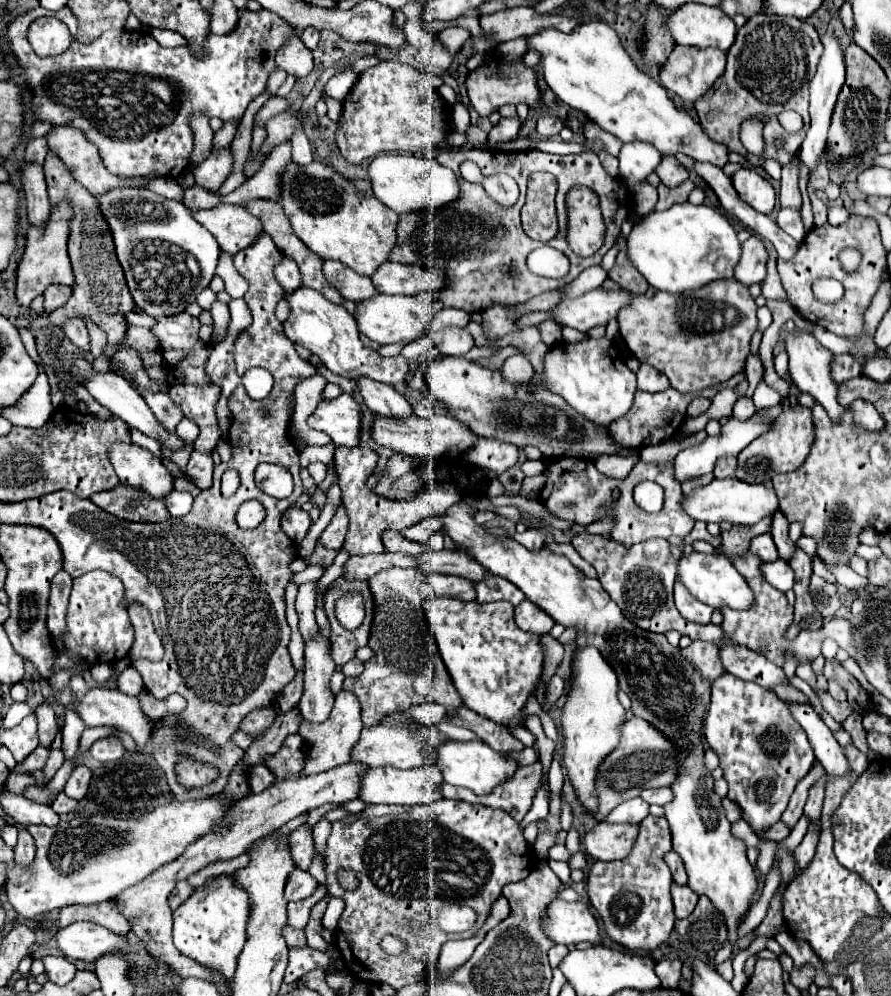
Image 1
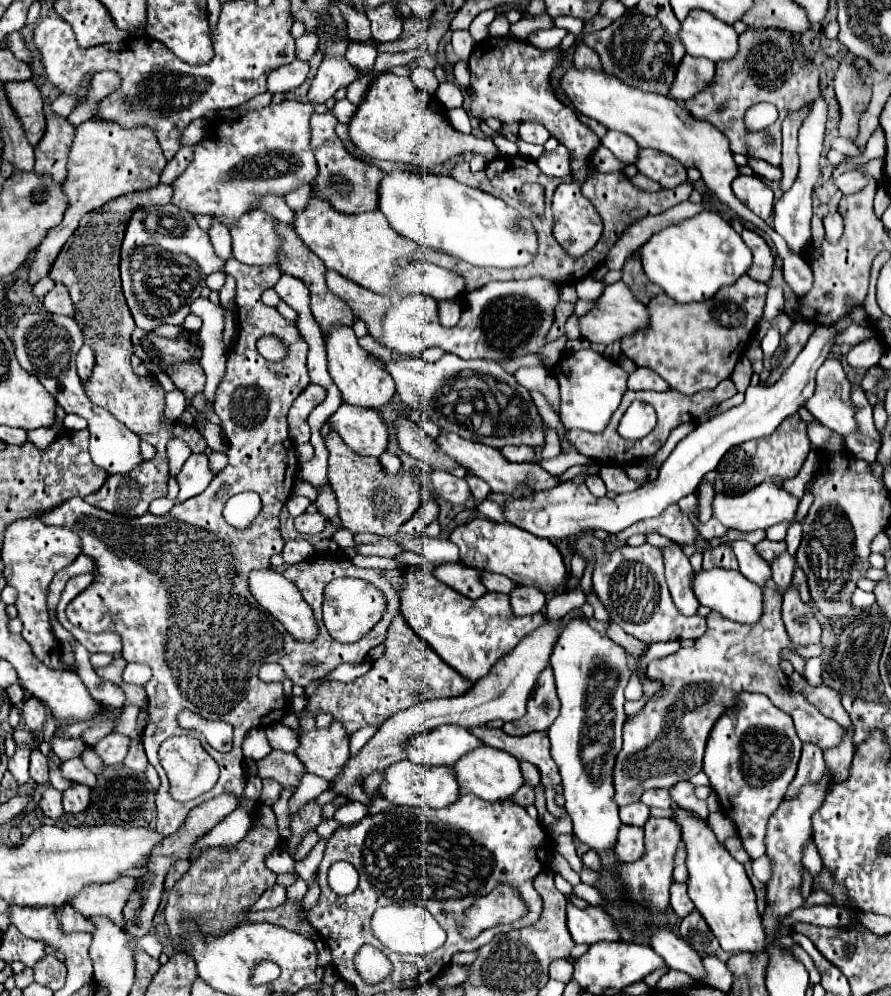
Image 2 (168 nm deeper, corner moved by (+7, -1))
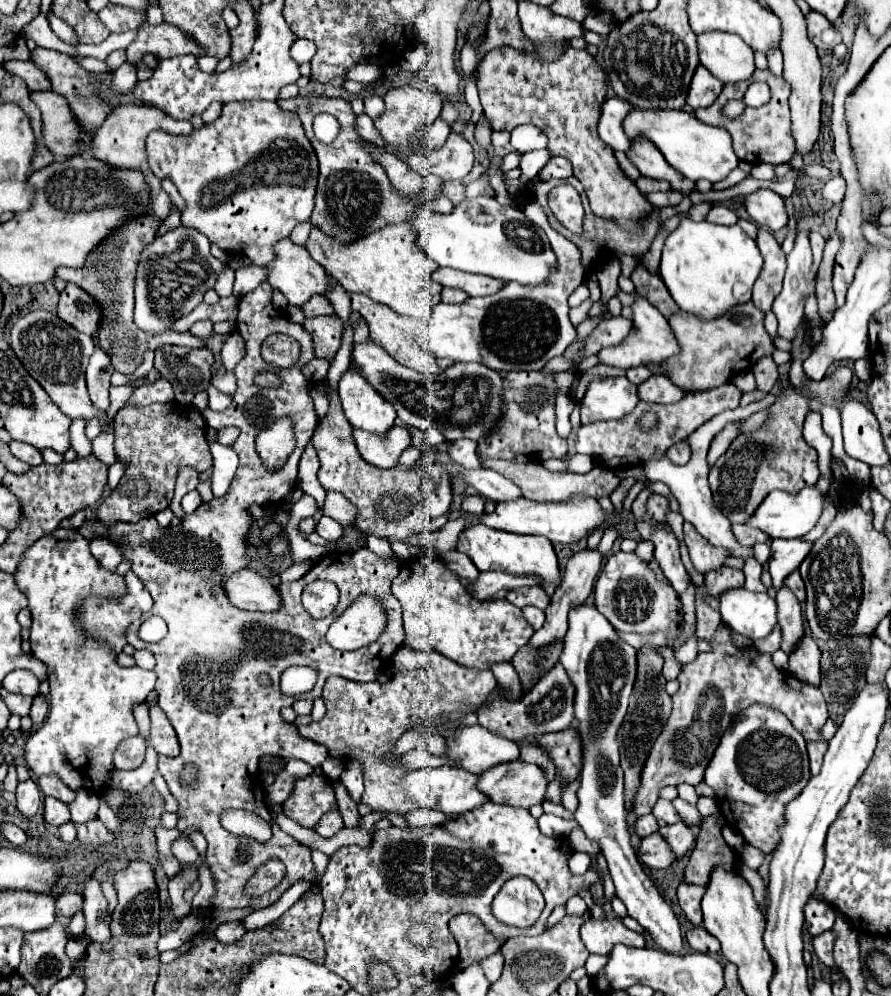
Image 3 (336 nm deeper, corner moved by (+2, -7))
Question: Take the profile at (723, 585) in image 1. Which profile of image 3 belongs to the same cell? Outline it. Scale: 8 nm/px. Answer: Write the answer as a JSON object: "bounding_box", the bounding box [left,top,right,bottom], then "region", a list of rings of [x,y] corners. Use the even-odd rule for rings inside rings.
{"bounding_box":[719,587,777,641],"region":[[[739,587],[723,593],[719,603],[723,623],[753,641],[767,637],[777,625],[777,603],[767,593],[751,593]]]}

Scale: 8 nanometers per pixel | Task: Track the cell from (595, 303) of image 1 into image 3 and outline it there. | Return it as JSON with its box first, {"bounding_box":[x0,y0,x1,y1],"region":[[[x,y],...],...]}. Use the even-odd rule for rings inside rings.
{"bounding_box":[597,295,681,369],"region":[[[639,295],[633,303],[633,325],[635,325],[635,329],[631,331],[629,339],[625,339],[621,345],[617,345],[613,349],[601,349],[601,353],[597,355],[599,363],[621,367],[621,369],[645,367],[645,365],[653,365],[653,363],[659,365],[681,351],[679,343],[673,335],[673,329],[669,327],[669,321],[645,297],[639,297]]]}

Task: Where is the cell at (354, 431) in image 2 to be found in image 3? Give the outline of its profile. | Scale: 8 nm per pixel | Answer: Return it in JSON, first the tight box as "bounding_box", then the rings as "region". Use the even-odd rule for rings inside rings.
{"bounding_box":[353,427,411,469],"region":[[[393,427],[385,437],[373,437],[373,433],[359,429],[353,429],[353,435],[361,457],[379,469],[395,469],[401,453],[411,445],[411,435],[405,427]]]}

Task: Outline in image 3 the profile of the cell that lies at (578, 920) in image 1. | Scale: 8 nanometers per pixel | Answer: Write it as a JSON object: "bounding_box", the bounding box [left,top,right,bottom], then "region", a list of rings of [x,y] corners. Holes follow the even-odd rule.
{"bounding_box":[581,917,645,955],"region":[[[587,917],[585,925],[581,927],[581,939],[595,955],[609,955],[611,949],[619,943],[629,947],[645,947],[645,937],[627,929],[621,919],[595,921],[593,917]]]}

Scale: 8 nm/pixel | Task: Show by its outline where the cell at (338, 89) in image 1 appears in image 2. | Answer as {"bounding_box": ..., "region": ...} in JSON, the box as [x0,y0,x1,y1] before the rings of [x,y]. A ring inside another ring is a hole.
{"bounding_box":[346,43,376,75],"region":[[[352,43],[346,53],[346,61],[360,73],[370,75],[374,71],[374,59],[376,59],[376,47],[374,45],[362,45]]]}

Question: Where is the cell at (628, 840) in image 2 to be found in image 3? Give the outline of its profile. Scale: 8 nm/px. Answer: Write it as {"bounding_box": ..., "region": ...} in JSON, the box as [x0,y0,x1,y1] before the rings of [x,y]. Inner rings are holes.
{"bounding_box":[639,833,677,869],"region":[[[659,833],[641,839],[639,857],[649,869],[669,869],[677,861],[677,855],[673,855],[669,843]]]}

